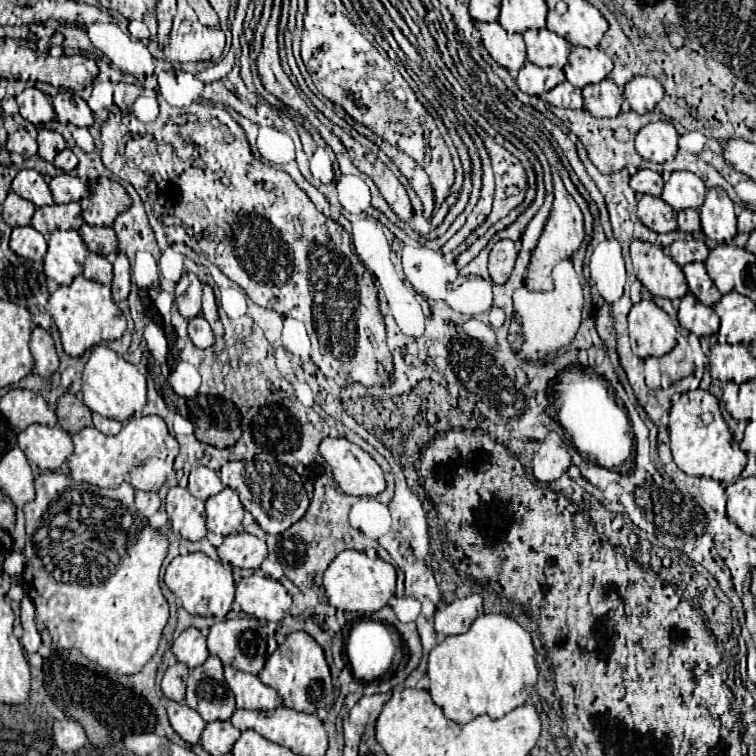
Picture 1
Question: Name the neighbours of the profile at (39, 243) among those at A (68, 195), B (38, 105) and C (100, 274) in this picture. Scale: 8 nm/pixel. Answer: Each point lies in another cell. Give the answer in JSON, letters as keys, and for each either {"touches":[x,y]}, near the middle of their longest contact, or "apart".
{"A":"apart","B":"apart","C":"apart"}

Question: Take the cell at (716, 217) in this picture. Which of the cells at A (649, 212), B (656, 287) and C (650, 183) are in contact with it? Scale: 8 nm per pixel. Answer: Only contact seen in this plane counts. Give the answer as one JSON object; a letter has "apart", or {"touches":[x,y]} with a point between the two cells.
{"A":"apart","B":"apart","C":"apart"}

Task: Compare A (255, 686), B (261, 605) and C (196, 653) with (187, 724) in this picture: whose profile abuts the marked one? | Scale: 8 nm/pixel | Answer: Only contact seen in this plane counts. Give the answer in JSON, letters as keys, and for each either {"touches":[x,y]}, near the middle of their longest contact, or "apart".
{"A":"apart","B":"apart","C":"apart"}

